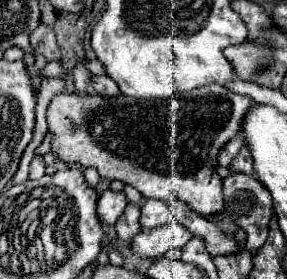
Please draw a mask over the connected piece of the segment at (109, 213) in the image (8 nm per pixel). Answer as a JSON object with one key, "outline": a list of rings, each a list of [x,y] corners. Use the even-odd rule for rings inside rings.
{"outline":[[[105,190],[103,196],[99,198],[99,206],[97,206],[97,212],[99,212],[101,222],[105,222],[105,224],[115,224],[117,218],[123,214],[125,206],[127,206],[125,192]]]}

